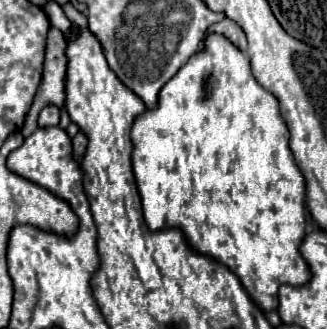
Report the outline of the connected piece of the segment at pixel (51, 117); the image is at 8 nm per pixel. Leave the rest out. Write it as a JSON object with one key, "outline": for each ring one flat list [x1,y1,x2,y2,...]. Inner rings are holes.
{"outline":[[48,105,42,109,40,117,38,117,38,125,40,127,50,127,50,125,58,125,60,121,60,111,56,105]]}

